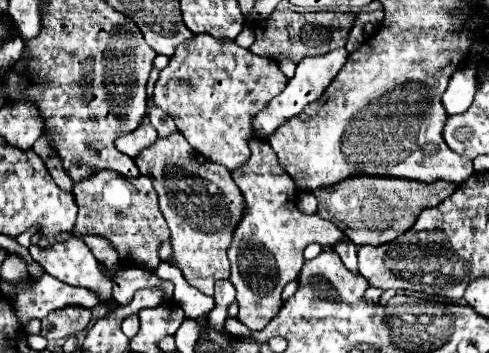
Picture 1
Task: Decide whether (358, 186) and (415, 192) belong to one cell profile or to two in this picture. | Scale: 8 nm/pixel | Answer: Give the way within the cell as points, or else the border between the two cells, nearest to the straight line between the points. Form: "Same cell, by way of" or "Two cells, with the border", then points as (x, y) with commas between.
Same cell, by way of (389, 188)

